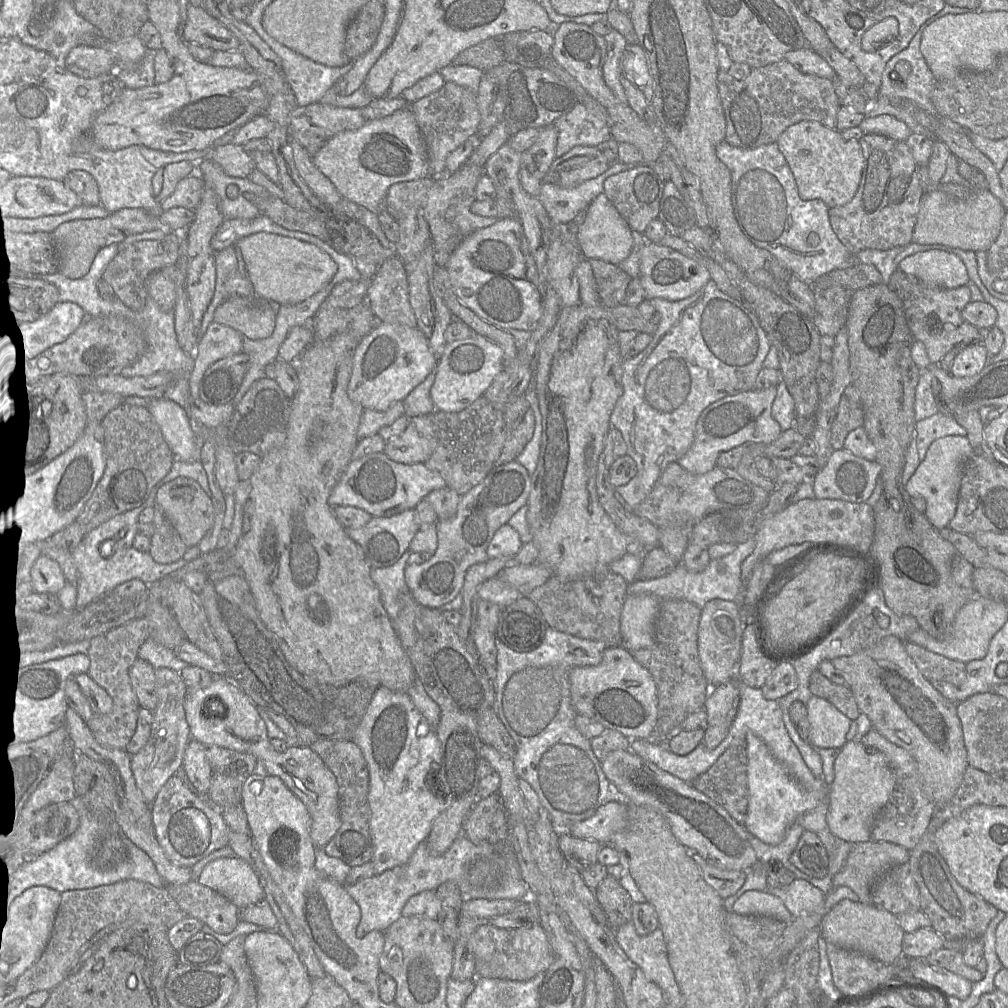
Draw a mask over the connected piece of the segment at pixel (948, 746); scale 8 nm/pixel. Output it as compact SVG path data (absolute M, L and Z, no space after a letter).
M887 636L873 647L851 656L841 656L831 662L845 674L849 688L861 713L871 721L872 727L891 743L904 748L916 761L922 786L936 804L936 810L951 801L969 766L957 703L953 703L936 690L921 674L908 655L904 642L896 636Z

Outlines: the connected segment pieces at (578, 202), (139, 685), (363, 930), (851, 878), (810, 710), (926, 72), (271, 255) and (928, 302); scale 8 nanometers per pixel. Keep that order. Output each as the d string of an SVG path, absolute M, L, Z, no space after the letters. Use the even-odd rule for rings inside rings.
M644 161L631 164L615 162L603 174L574 188L563 188L555 184L544 183L541 185L537 198L543 204L554 225L565 225L603 193L604 181L608 177L637 166L650 165L653 164Z
M137 659L130 667L129 676L140 709L152 713L157 705L155 668L149 662Z
M460 834L445 853L433 856L426 842L422 842L406 864L361 880L354 885L345 883L352 867L339 858L327 855L321 848L316 848L315 867L322 873L326 873L331 879L340 877L340 884L344 885L348 894L359 905L361 920L357 926L356 935L363 938L374 930L385 932L402 916L402 909L412 896L425 890L435 891L446 881L453 881L458 885L462 900L469 895L472 889L491 889L499 886L506 876L506 862L498 849L503 849L503 846L491 844L488 841L473 844L465 834Z
M870 839L866 842L853 844L843 868L832 878L833 888L840 886L849 887L857 894L860 902L873 904L871 888L877 878L890 868L908 862L909 858L909 850L891 842Z
M812 696L807 704L809 743L815 748L839 748L845 743L851 720L829 701Z
M946 4L939 13L929 18L924 24L921 25L915 36L910 41L909 45L901 52L894 55L886 64L886 67L882 73L881 87L879 89L878 97L875 101L870 102L870 111L864 114L865 118L875 118L881 115L889 115L905 123L912 133L926 136L933 142L936 140L933 133L920 125L914 118L914 111L916 109L926 111L932 116L938 116L931 99L937 80L929 69L920 50L922 33L925 27L937 18L947 14L963 14L971 11L972 10L968 8L959 8ZM900 61L908 62L911 67L911 72L906 80L902 80L900 78L898 81L893 81L890 74L891 72L895 71L894 68Z
M254 233L235 243L243 258L246 275L260 301L294 305L327 286L337 272L332 258L313 244L271 233Z
M896 270L888 286L901 299L914 340L923 342L931 363L938 364L954 347L976 343L982 337L983 331L965 321L961 315L963 308L971 301L971 291L967 285L953 289L937 288Z

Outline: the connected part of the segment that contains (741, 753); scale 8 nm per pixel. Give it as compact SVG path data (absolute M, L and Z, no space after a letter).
M746 744L731 745L691 784L743 825L748 809Z

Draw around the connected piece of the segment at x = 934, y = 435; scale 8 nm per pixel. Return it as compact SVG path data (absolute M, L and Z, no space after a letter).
M938 411L931 417L916 421L914 438L920 461L926 457L933 441L950 435L967 436L966 429L951 415Z

